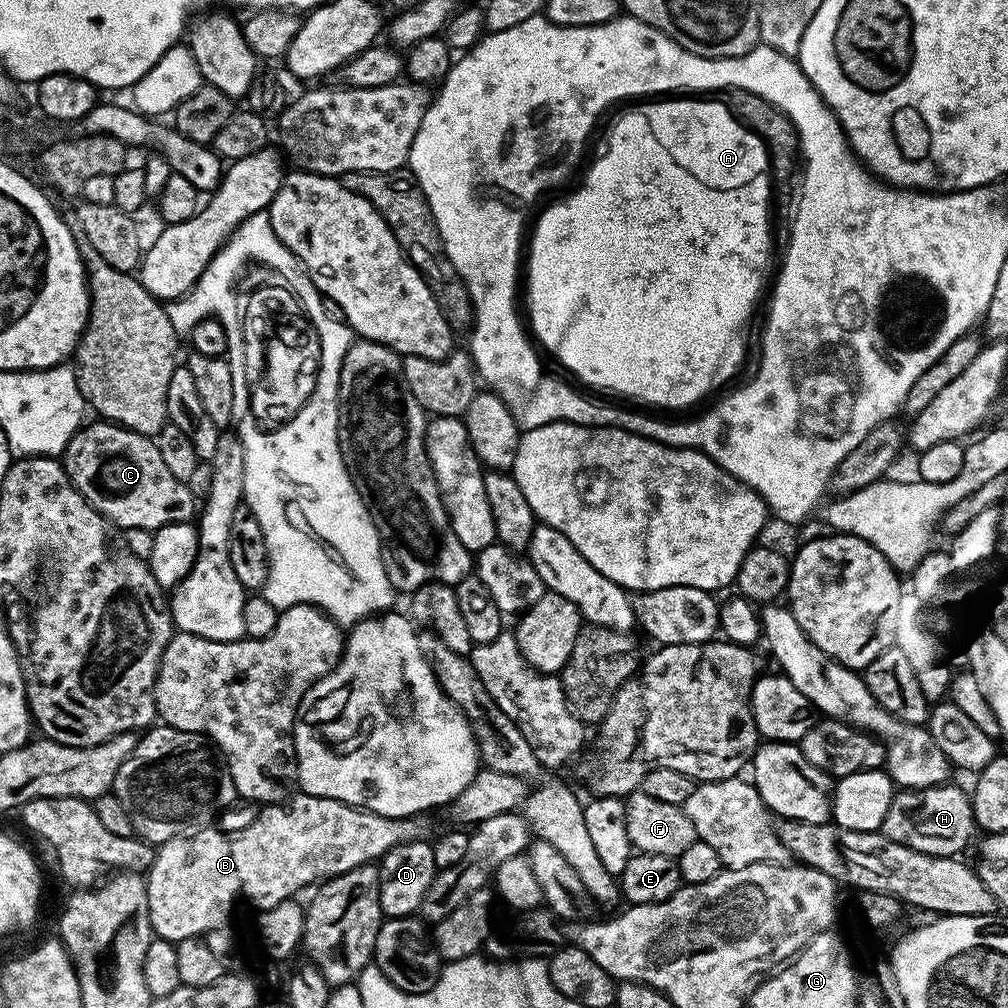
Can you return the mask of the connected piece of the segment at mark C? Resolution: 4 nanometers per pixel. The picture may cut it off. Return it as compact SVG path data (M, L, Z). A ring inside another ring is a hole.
M111 422L96 423L100 424L85 423L66 449L66 471L96 511L121 530L187 524L197 515L198 497L185 481L170 474L153 437Z

